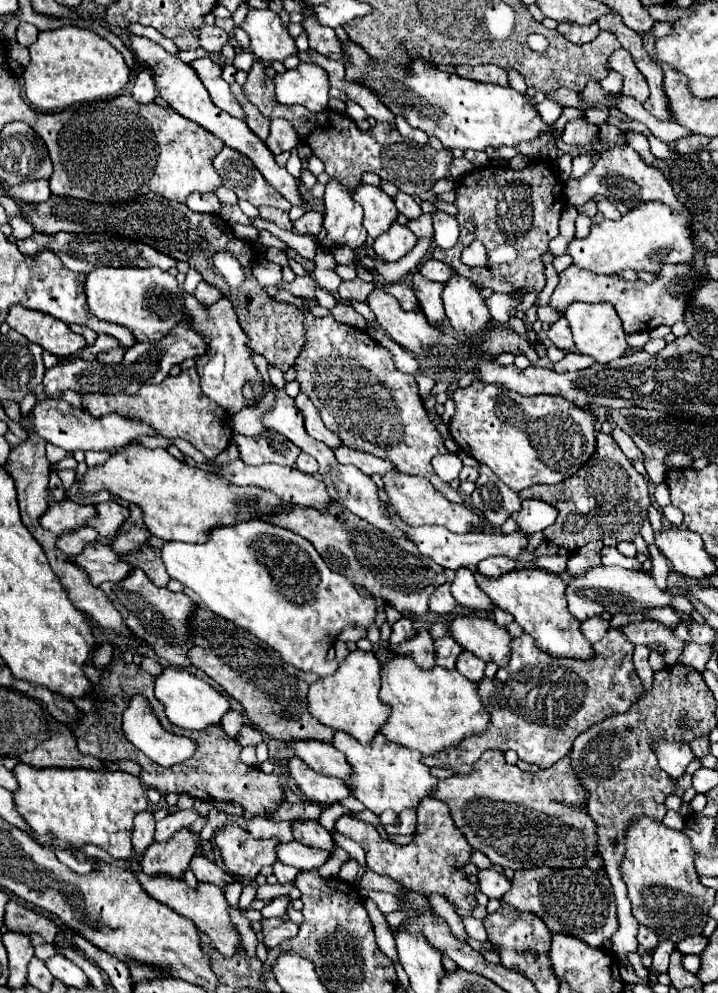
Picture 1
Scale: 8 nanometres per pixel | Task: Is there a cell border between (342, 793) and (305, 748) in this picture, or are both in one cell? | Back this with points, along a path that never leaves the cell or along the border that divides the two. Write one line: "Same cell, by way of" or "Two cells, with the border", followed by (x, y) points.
Two cells, with the border (295, 756), (299, 757), (306, 765), (315, 769), (318, 773), (337, 777), (345, 782)

